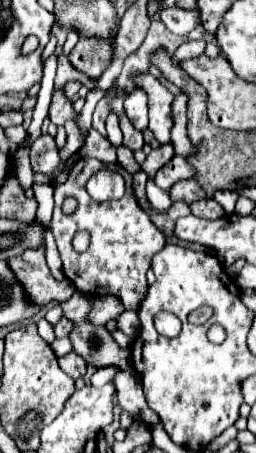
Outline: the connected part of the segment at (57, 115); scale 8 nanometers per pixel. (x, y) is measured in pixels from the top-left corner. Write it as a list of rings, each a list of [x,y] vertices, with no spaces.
[[[58,90],[58,92],[54,92],[54,96],[52,96],[52,104],[50,104],[48,116],[50,116],[50,122],[52,122],[52,124],[64,126],[66,120],[74,120],[74,122],[76,122],[80,114],[74,112],[72,100],[68,100],[62,90]]]

